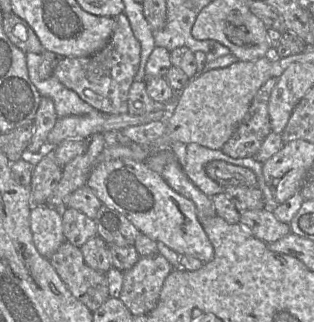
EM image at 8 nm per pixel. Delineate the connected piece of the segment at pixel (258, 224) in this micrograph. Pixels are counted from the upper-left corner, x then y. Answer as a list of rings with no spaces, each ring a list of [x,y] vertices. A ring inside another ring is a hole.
[[[265,208],[241,212],[239,224],[266,244],[276,242],[291,232],[289,224],[280,222],[273,212]]]

